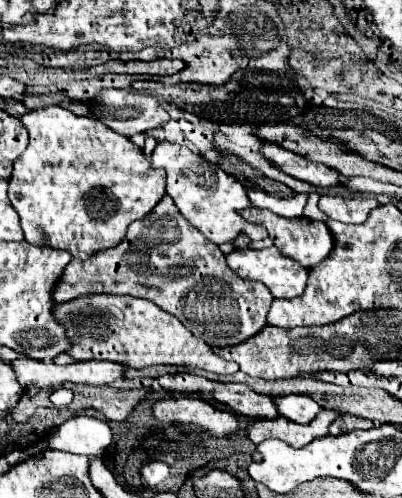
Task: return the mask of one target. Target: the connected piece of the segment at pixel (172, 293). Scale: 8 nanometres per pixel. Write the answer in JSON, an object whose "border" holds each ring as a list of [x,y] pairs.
{"border":[[[164,195],[162,201],[142,221],[134,221],[126,233],[126,239],[118,243],[114,249],[104,249],[102,253],[94,253],[94,257],[86,261],[72,259],[70,265],[66,265],[62,273],[62,281],[54,285],[56,301],[70,301],[86,293],[118,293],[118,295],[124,293],[124,295],[148,299],[158,307],[162,307],[164,311],[178,317],[188,331],[192,331],[210,347],[236,345],[256,335],[266,325],[266,313],[272,305],[272,293],[266,289],[266,285],[258,281],[240,279],[226,265],[224,253],[218,249],[218,245],[202,237],[202,233],[198,233],[184,217],[180,217],[178,207],[168,195]]]}

